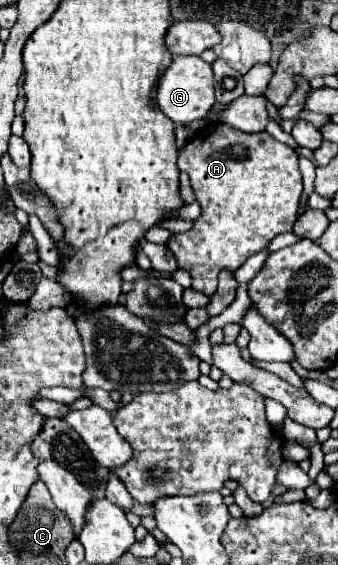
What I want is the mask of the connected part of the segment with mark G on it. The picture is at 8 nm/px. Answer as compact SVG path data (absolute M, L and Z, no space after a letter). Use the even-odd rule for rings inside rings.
M173 57L171 65L165 69L159 81L157 105L175 125L187 125L195 119L205 119L209 109L215 105L211 65L205 63L201 57Z

